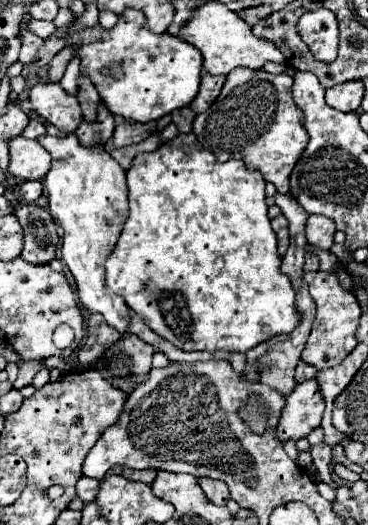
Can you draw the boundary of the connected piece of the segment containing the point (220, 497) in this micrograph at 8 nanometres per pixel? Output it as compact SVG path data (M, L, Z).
M198 479L202 491L214 505L226 505L230 499L230 493L226 489L226 483L216 481L216 479Z

